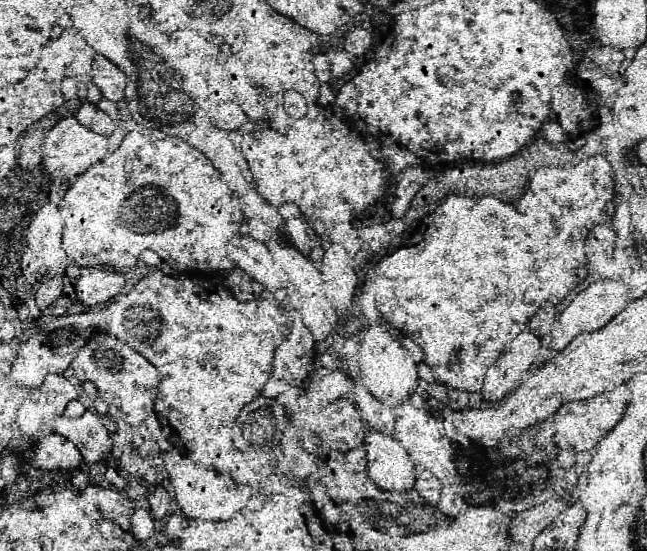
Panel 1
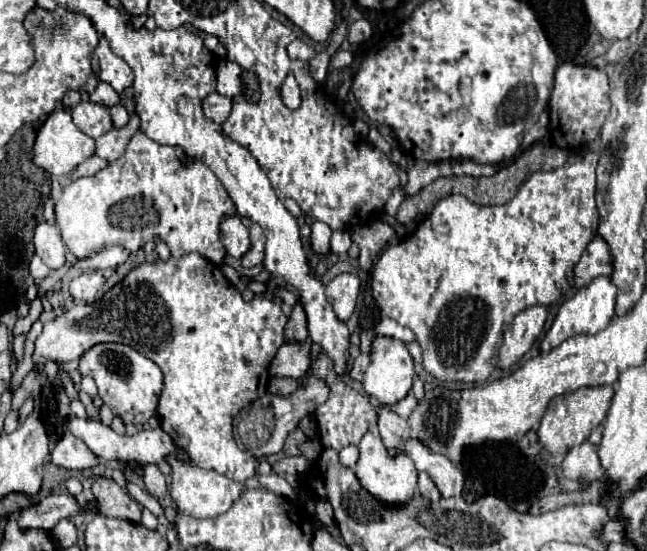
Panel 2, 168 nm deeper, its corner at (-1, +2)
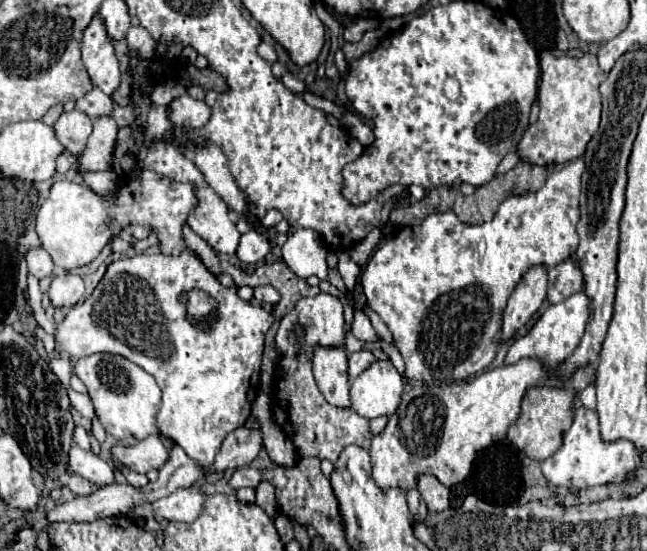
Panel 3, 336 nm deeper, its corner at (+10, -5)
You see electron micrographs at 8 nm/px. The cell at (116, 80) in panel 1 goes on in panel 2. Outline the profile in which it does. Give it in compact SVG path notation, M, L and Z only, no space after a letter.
M103 36L99 38L99 44L93 52L91 66L93 66L93 72L99 76L99 80L111 84L117 92L123 92L133 84L133 70L123 58L113 54L113 50L109 48Z

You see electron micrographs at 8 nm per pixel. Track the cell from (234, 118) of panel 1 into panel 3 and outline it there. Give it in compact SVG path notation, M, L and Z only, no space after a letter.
M182 95L170 103L170 119L172 123L186 125L192 129L200 129L210 121L210 107L204 101L192 99L190 95Z

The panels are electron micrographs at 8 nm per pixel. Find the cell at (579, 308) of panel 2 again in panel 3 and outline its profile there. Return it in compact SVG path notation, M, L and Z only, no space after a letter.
M574 293L566 301L562 301L558 305L550 305L544 311L544 315L536 321L536 325L530 329L530 333L512 343L512 347L506 355L506 363L518 363L524 357L538 357L552 367L552 365L566 361L578 347L588 319L590 319L590 299L586 293Z

